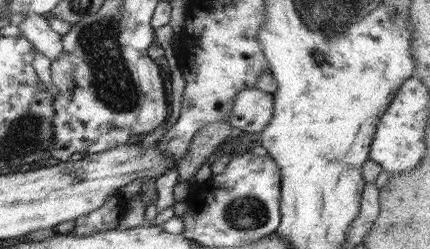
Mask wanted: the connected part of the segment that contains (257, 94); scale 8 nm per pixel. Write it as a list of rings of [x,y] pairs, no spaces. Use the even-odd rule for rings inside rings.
[[[248,87],[234,95],[232,113],[228,123],[235,126],[239,132],[262,132],[270,123],[274,113],[274,98],[272,94]]]

